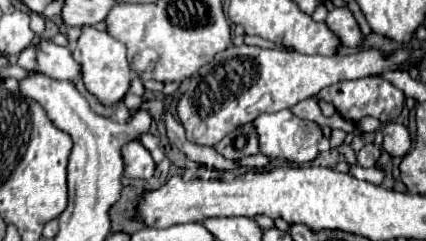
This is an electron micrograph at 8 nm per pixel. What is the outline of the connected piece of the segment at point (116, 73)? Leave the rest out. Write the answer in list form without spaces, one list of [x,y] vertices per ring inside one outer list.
[[[85,25],[81,27],[81,37],[77,39],[73,57],[83,67],[83,83],[87,91],[97,95],[101,103],[115,105],[119,99],[125,97],[131,81],[131,67],[127,61],[127,47],[121,41],[117,41],[109,33],[103,33],[103,31],[97,31],[95,27]]]

